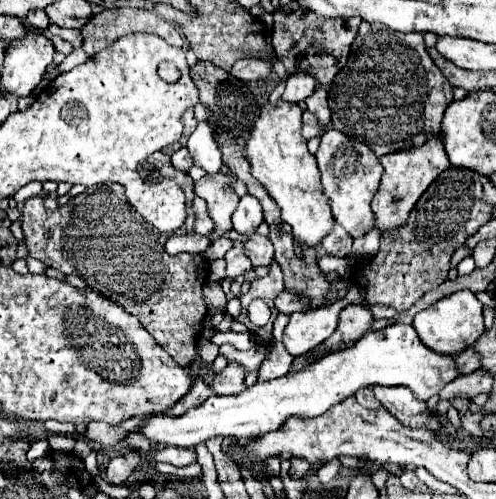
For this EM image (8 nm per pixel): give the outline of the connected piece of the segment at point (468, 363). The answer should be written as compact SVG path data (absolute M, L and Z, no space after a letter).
M472 346L466 348L462 354L458 354L456 368L458 368L460 374L466 374L466 372L470 374L472 370L478 370L480 368L480 356L478 356L478 352L474 352Z

